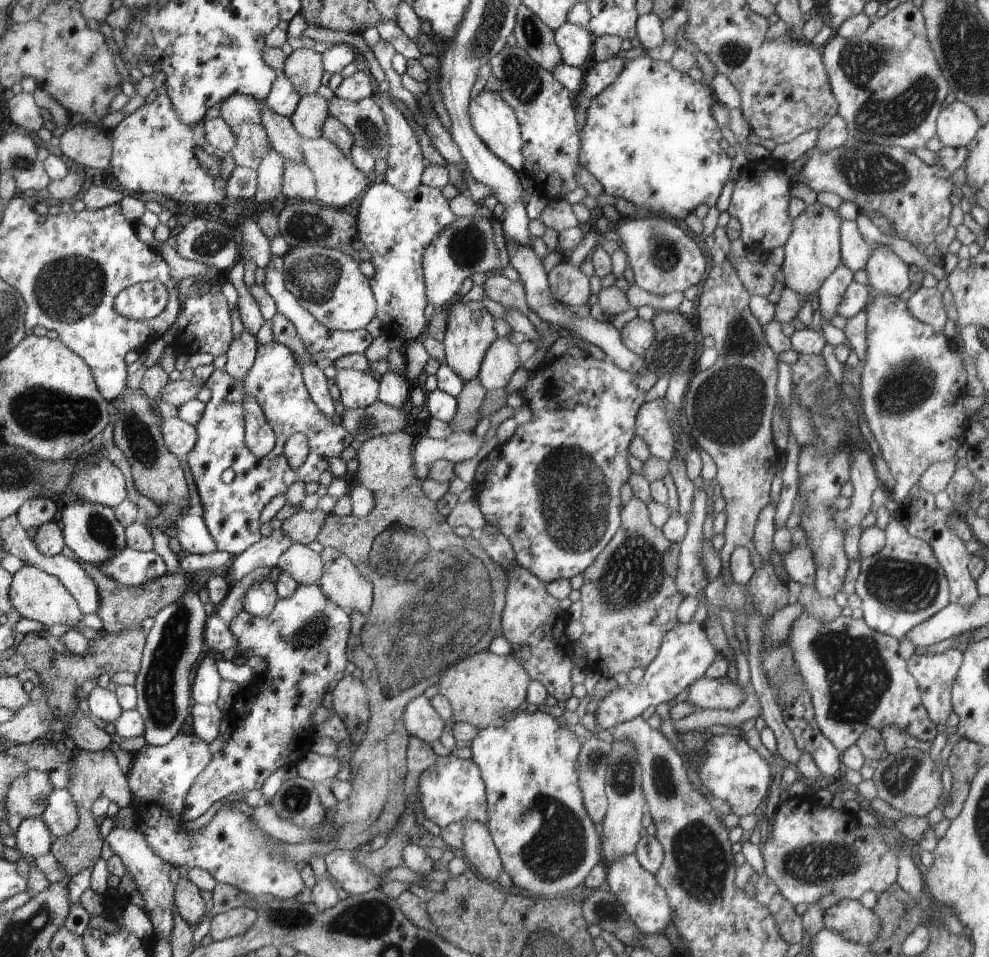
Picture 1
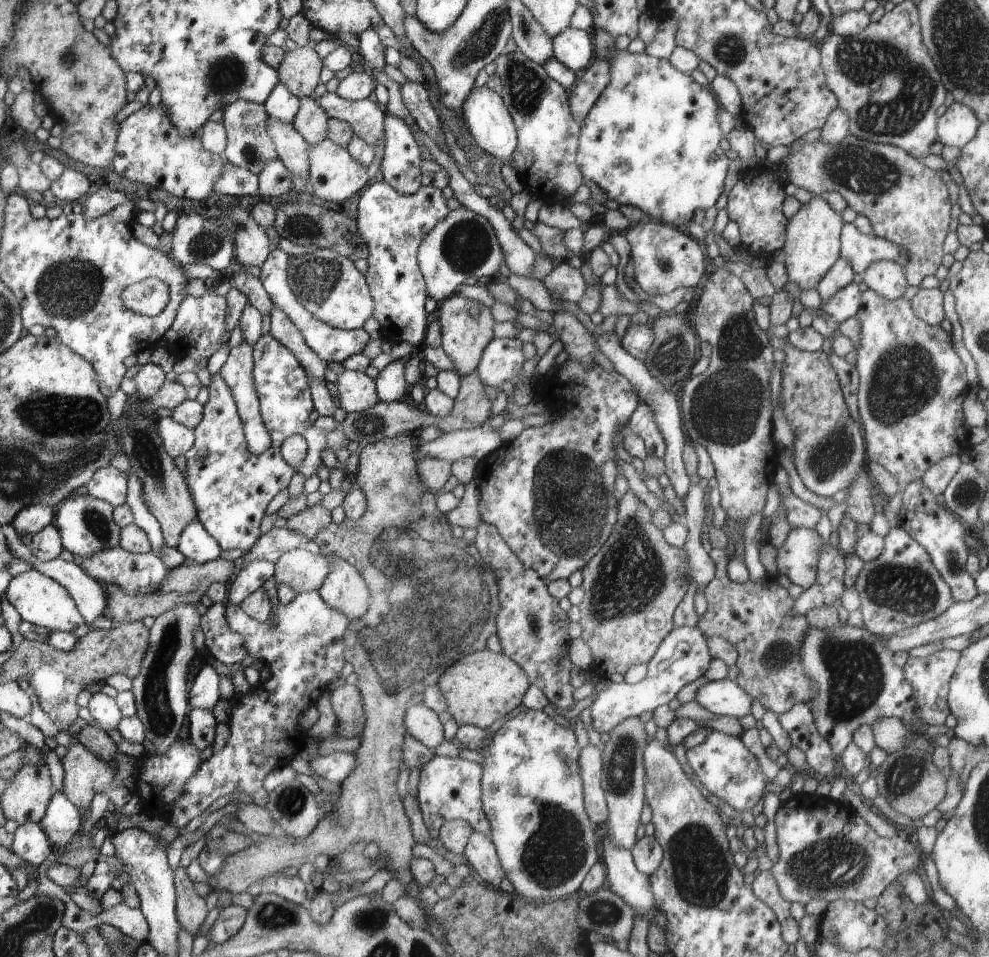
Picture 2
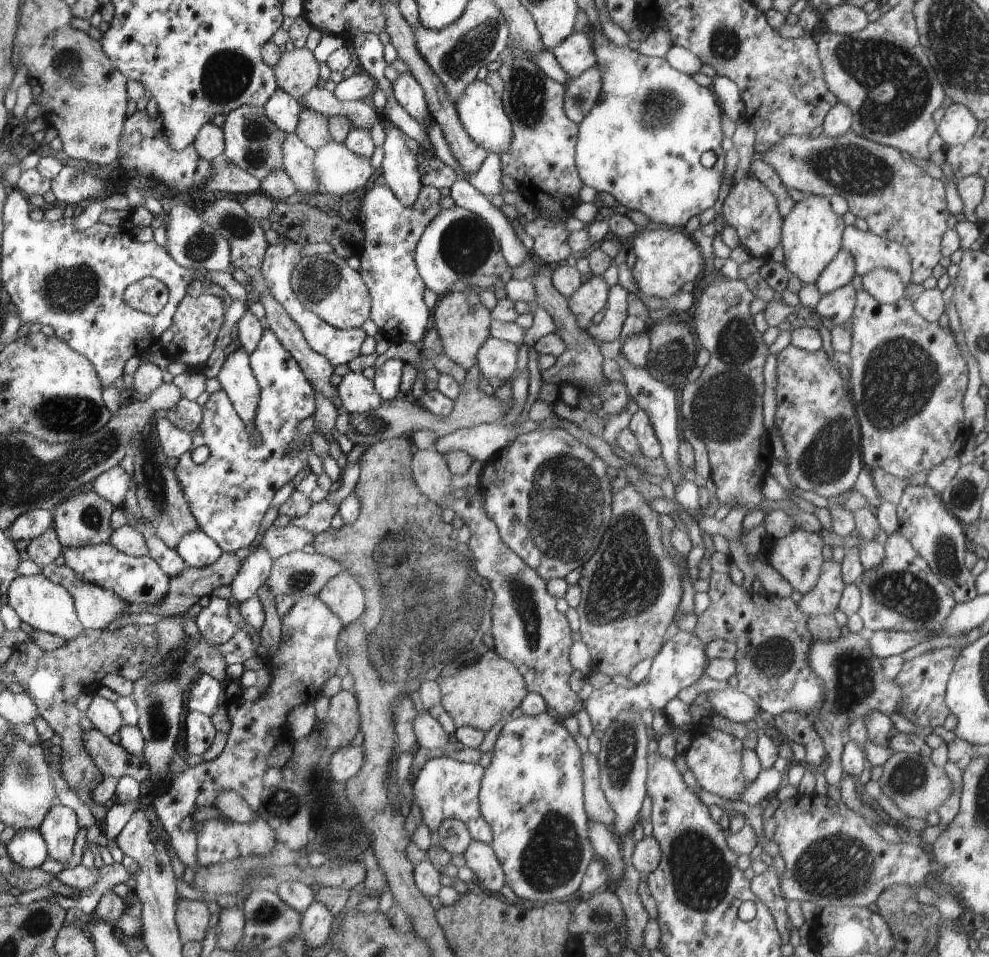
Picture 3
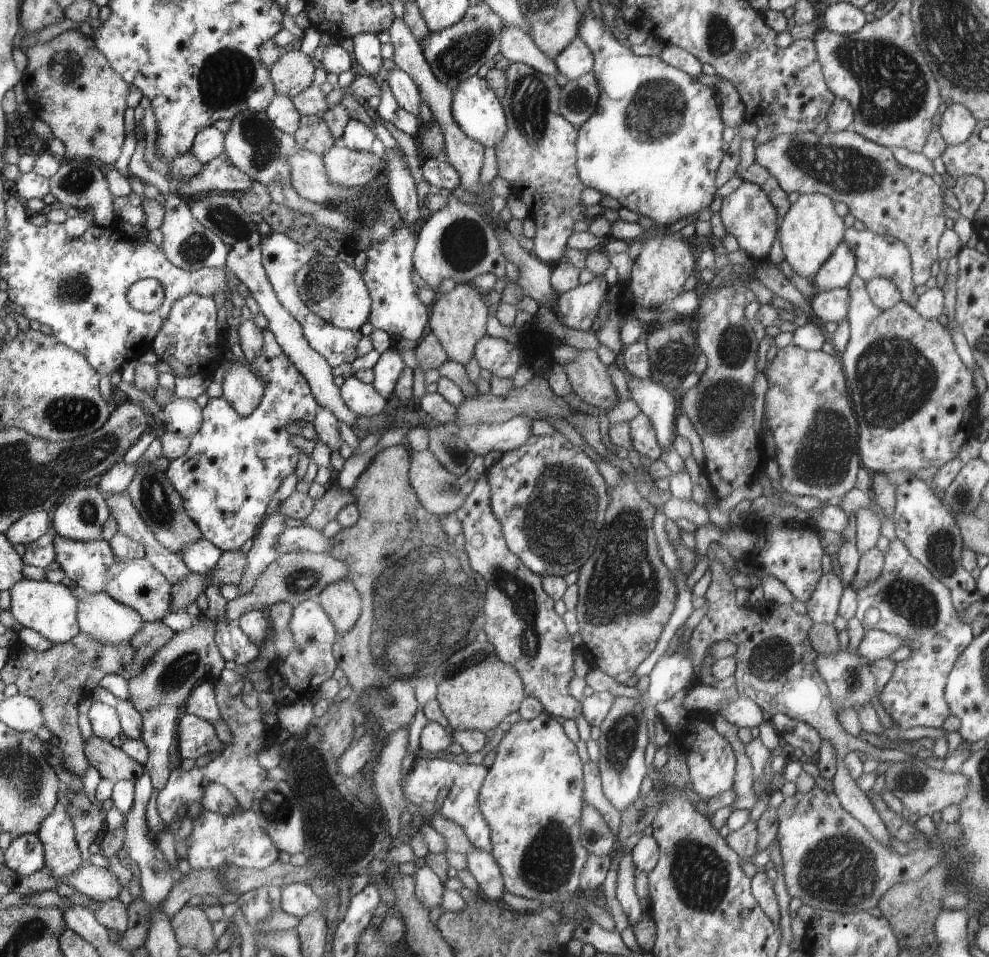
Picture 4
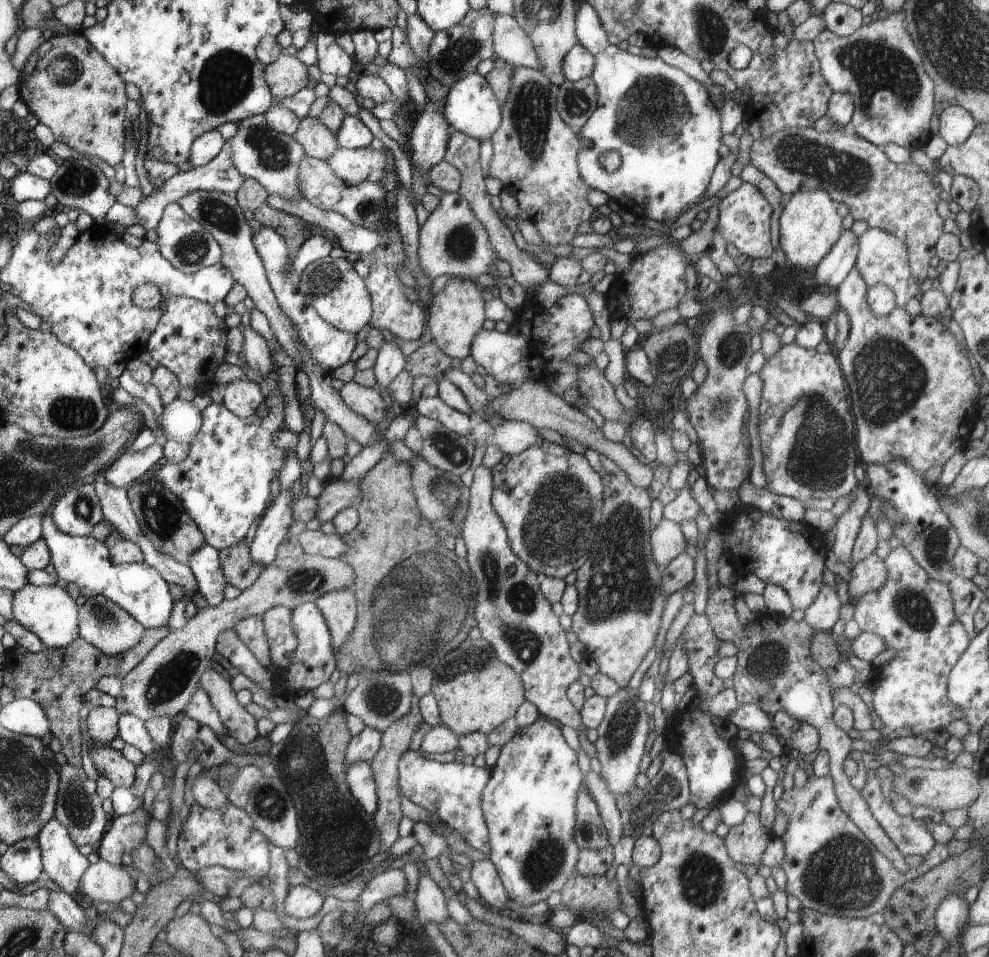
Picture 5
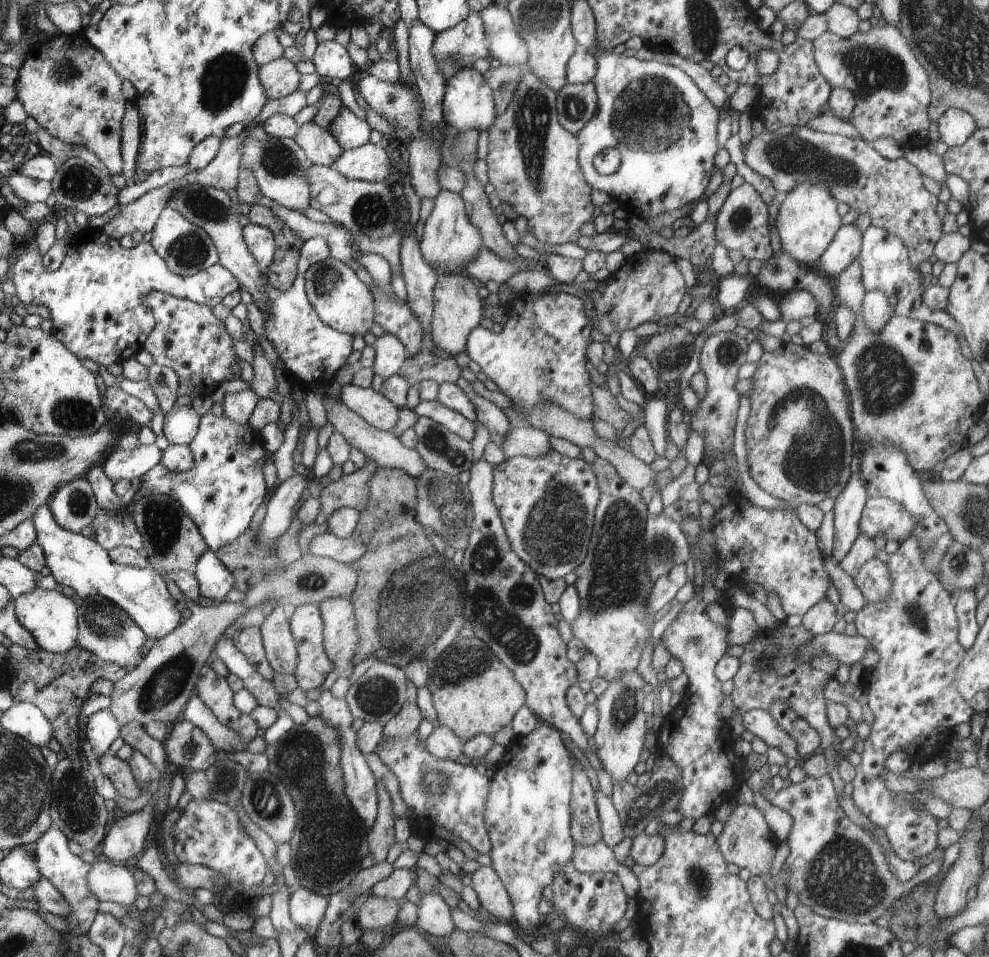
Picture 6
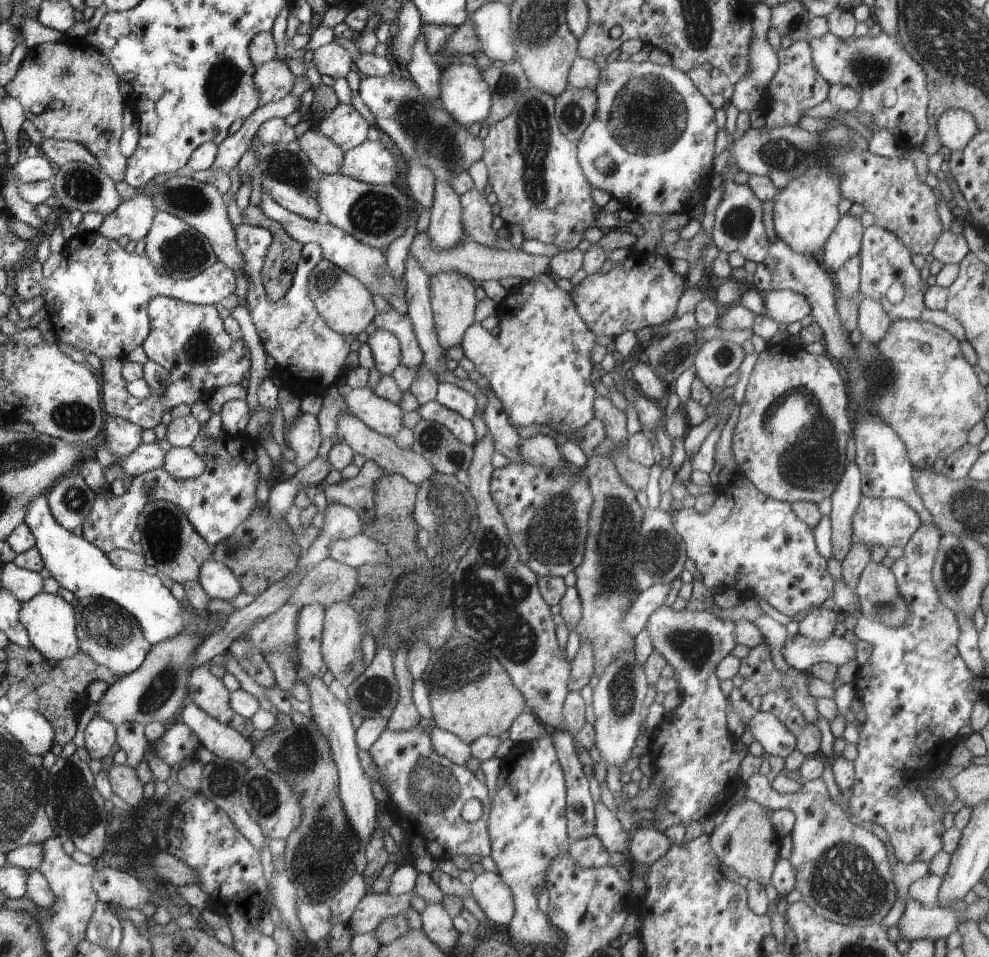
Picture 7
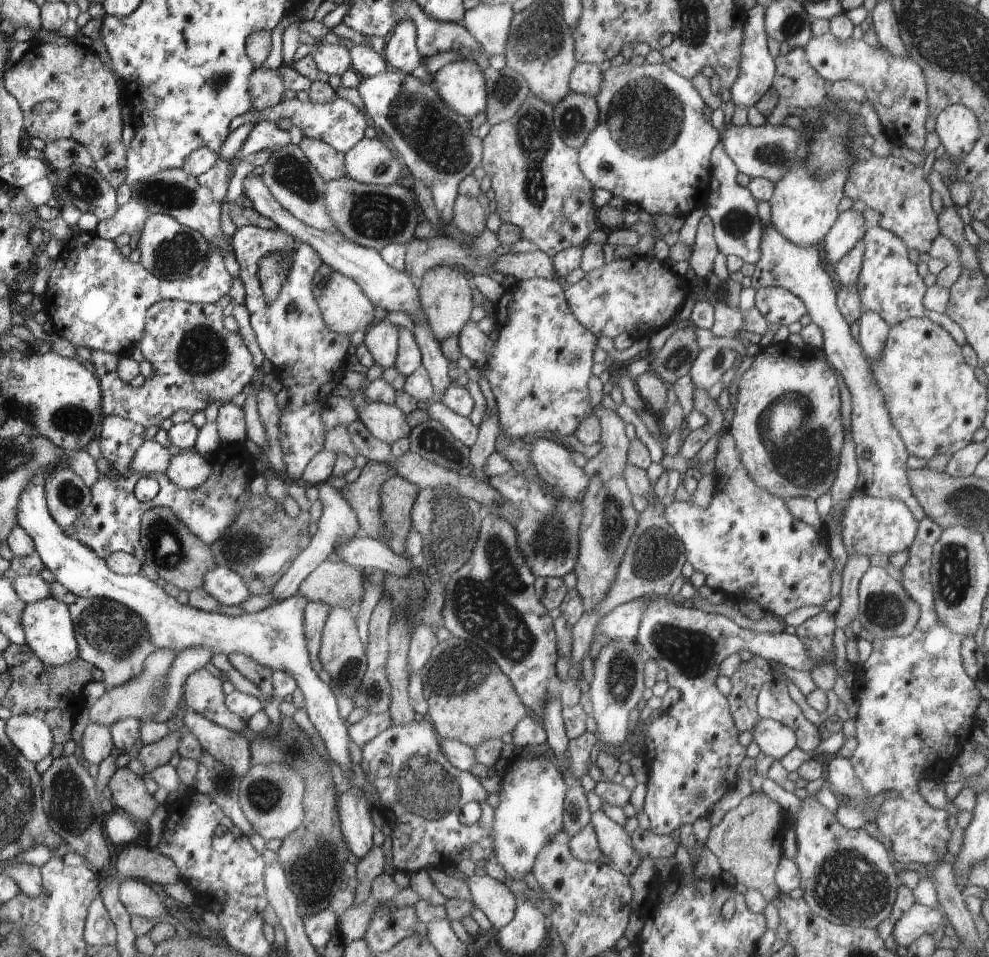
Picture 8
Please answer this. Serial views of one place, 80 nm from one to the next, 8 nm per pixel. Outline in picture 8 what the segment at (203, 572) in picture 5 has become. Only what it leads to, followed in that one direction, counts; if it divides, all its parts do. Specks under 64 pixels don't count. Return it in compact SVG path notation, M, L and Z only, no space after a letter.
M219 564L205 578L203 589L226 606L242 604L252 596L242 575Z

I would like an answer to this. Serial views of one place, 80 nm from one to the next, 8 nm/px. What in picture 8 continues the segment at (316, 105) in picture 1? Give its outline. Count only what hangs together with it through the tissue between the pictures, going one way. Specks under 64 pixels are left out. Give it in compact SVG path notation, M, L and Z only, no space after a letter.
M308 137L301 140L299 147L326 183L347 176L345 154L338 152L334 147Z

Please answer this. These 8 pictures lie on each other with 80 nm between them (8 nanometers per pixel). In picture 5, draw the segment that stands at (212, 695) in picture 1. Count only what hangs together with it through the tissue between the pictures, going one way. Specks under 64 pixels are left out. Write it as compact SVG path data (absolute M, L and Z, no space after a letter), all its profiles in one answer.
M199 688L190 697L189 703L183 711L186 717L202 723L202 726L210 727L210 730L213 730L217 737L227 734L226 727L204 689Z

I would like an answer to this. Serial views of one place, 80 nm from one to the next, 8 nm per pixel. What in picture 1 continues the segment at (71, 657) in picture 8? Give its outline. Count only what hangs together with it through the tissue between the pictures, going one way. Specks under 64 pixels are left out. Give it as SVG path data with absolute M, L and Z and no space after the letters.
M24 565L18 572L12 575L12 582L9 588L9 599L16 612L22 618L36 620L43 624L45 629L52 628L54 624L69 625L73 630L77 630L88 640L95 639L99 634L91 627L79 627L82 620L82 608L74 596L70 596L70 591L54 575L49 575L46 571L41 571L32 565Z

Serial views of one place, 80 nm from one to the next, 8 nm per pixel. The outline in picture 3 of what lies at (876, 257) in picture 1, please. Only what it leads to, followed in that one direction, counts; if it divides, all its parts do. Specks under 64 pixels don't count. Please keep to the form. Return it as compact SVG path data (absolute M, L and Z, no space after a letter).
M875 269L863 276L862 282L864 290L884 305L891 305L906 296L906 285L890 269Z

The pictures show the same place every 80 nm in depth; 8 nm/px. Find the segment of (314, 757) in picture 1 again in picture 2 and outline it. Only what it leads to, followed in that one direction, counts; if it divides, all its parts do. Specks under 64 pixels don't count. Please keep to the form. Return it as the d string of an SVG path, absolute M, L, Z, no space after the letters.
M334 752L320 756L310 762L311 770L318 776L341 783L358 766L358 757L355 752Z

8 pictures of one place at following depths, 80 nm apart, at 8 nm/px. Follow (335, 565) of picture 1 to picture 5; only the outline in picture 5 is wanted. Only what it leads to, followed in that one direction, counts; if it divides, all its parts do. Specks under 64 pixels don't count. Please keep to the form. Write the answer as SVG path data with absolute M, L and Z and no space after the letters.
M340 589L323 594L314 601L324 614L332 634L333 652L340 649L354 632L359 614L358 600L354 590Z

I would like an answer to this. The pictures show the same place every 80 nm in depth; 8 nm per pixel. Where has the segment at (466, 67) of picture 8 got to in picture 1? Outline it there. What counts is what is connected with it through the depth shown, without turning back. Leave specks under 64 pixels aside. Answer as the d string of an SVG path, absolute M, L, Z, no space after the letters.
M484 89L477 96L471 98L469 115L472 126L480 140L498 157L503 163L511 166L517 174L522 173L525 165L523 154L524 142L522 126L512 110L512 107L499 92Z

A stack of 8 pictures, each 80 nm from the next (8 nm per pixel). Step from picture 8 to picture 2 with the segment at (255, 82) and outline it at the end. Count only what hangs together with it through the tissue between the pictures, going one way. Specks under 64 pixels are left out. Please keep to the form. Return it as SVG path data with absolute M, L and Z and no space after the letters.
M298 47L283 56L279 71L279 82L284 83L298 98L310 97L320 84L323 60L311 47Z

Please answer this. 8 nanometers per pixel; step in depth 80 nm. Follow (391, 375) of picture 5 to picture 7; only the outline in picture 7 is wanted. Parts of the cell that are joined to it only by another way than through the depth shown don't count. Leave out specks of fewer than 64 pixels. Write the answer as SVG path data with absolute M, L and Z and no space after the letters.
M376 329L367 340L371 348L375 368L382 375L389 375L398 365L401 359L401 346L399 338L394 333L384 329Z

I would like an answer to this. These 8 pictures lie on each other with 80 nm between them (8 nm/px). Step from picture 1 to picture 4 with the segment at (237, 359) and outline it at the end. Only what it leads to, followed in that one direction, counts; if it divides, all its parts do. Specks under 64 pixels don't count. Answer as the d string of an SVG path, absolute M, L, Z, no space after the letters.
M232 356L228 360L232 367L224 375L222 398L231 403L240 415L250 416L263 400L264 385L250 368L246 368Z

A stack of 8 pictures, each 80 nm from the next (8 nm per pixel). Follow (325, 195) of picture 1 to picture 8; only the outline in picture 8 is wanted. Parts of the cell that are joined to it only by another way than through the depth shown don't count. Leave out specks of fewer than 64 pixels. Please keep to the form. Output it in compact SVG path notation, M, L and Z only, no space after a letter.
M363 138L354 149L345 152L345 171L347 177L367 185L385 186L395 184L400 178L400 162L392 150L380 142Z

